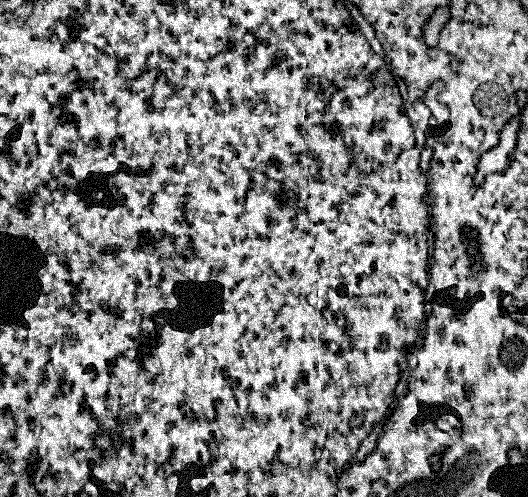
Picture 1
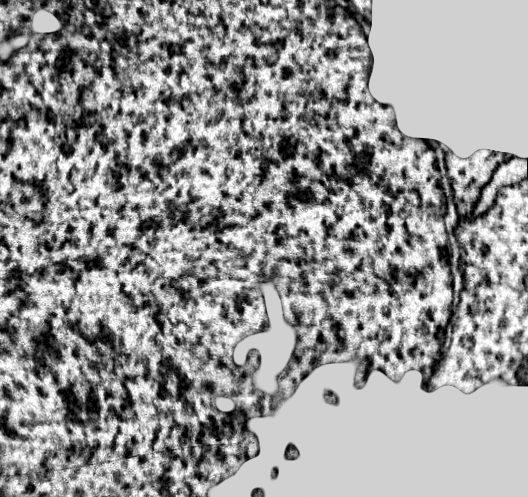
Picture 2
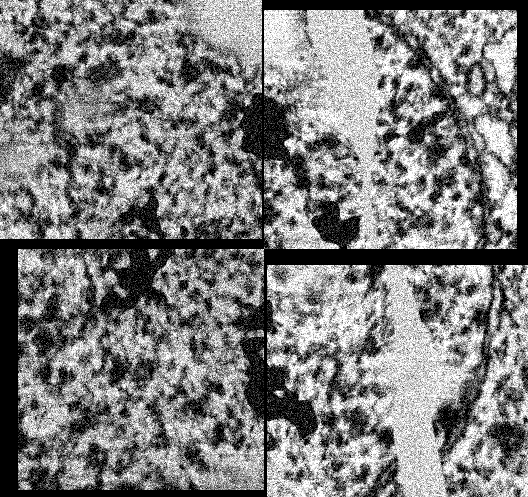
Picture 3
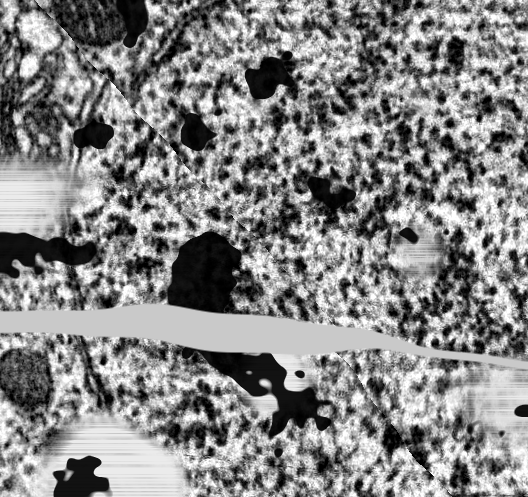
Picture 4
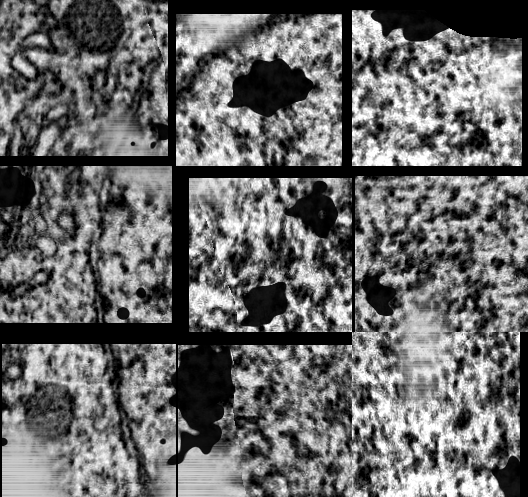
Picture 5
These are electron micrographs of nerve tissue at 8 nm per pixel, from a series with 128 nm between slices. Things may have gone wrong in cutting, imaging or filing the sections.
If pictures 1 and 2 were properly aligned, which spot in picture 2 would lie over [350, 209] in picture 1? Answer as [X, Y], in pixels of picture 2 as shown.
[370, 217]

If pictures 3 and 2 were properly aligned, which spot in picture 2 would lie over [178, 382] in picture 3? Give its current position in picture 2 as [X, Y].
[154, 362]

